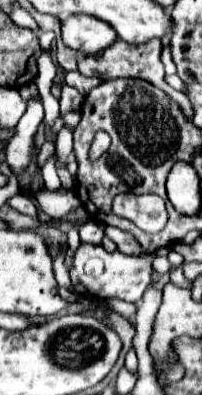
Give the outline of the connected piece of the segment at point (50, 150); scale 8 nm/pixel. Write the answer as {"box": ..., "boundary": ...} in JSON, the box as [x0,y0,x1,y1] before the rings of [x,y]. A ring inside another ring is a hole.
{"box":[35,143,55,169],"boundary":[[[43,143],[43,147],[35,153],[35,163],[37,163],[37,169],[41,169],[45,163],[47,163],[47,159],[51,157],[55,153],[55,145],[53,143]]]}

